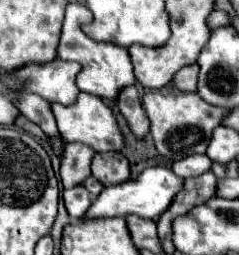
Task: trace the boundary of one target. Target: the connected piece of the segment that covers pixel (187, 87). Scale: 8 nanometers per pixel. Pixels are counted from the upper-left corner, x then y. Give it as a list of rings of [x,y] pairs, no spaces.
[[[197,63],[193,65],[187,65],[187,67],[181,67],[175,77],[173,77],[173,85],[179,89],[179,91],[197,91],[197,75],[199,75],[199,67]]]

